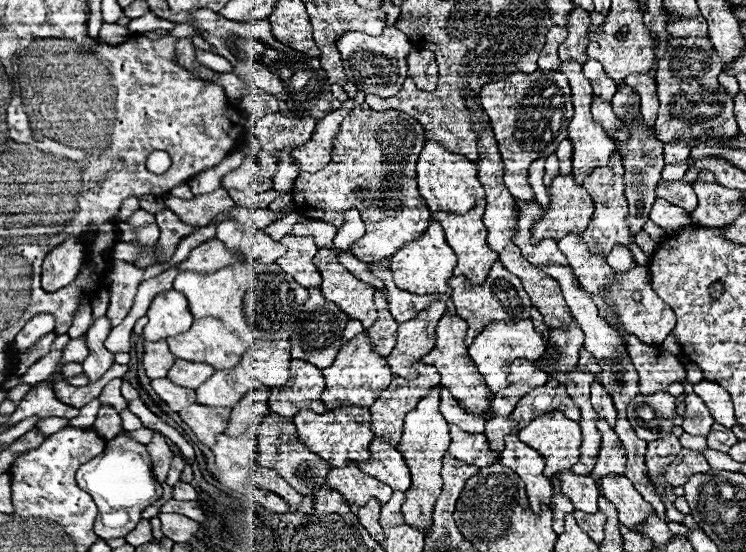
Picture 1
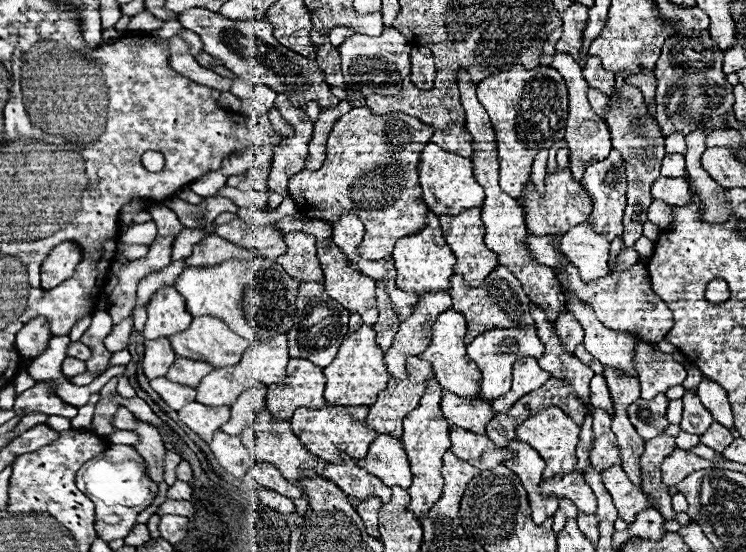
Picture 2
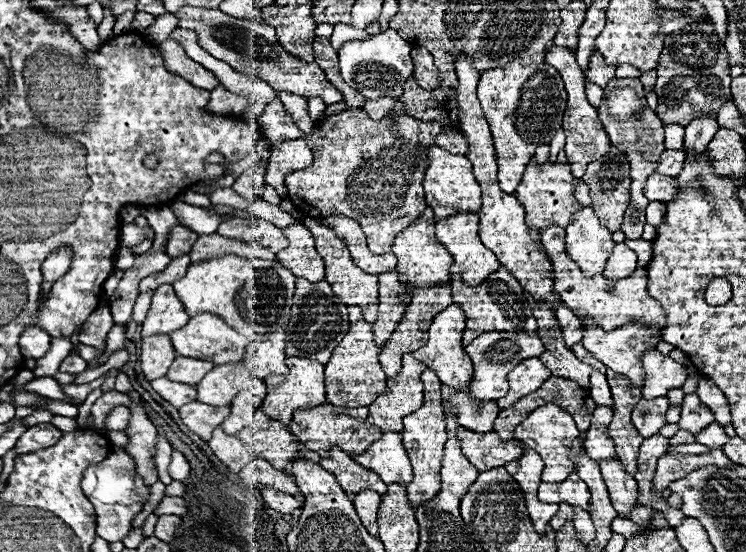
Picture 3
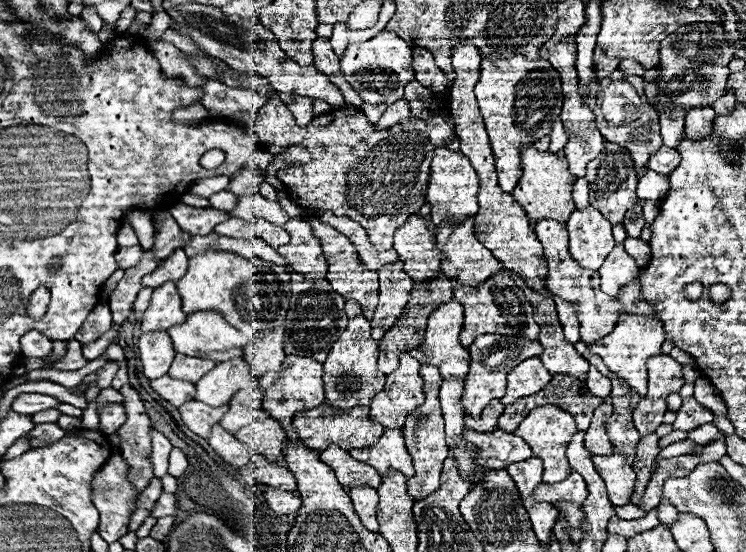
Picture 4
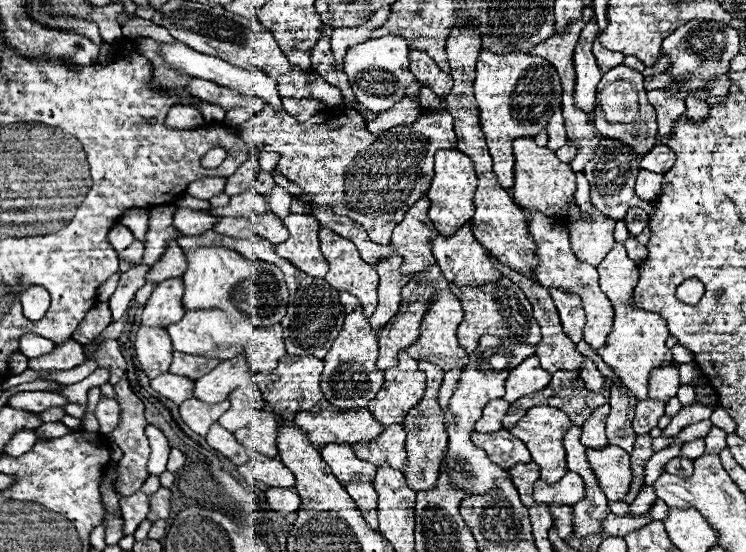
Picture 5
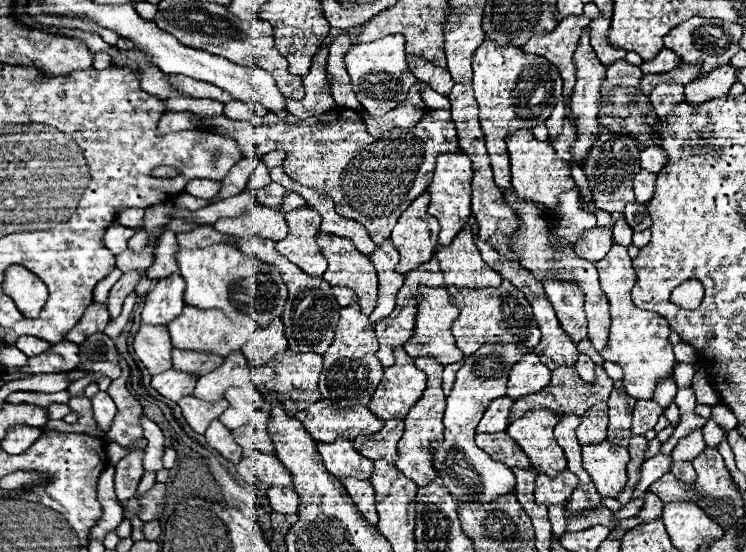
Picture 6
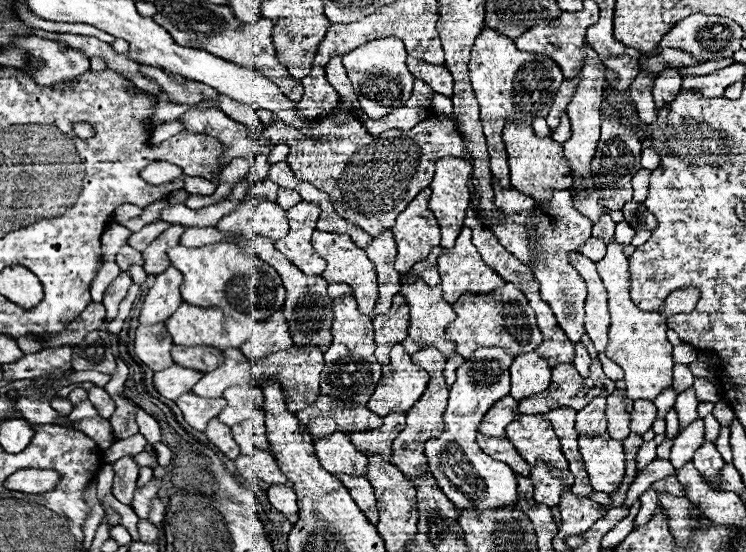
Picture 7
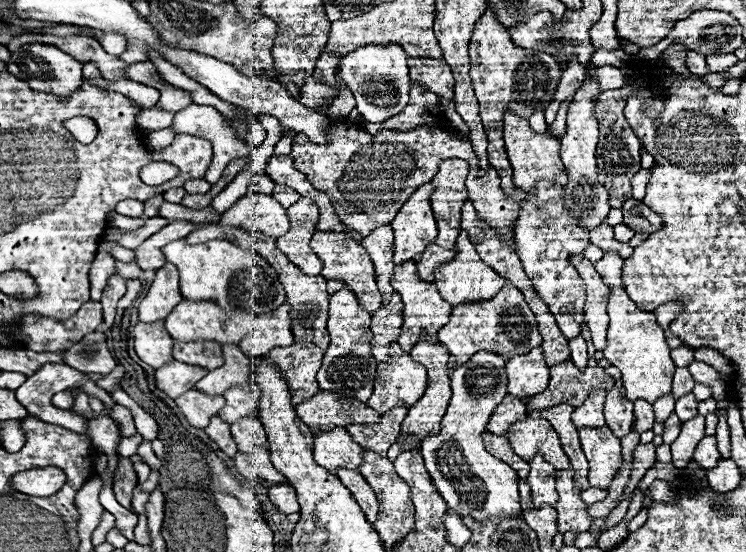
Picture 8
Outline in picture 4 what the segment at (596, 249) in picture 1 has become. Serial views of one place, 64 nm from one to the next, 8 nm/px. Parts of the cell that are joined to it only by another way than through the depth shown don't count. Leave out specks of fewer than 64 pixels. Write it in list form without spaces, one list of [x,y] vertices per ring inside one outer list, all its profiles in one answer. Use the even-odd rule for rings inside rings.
[[[606,142],[606,150],[596,158],[588,162],[586,168],[586,180],[590,184],[590,204],[600,210],[604,218],[610,220],[612,226],[620,224],[624,218],[624,212],[634,206],[636,198],[636,174],[634,174],[634,164],[630,162],[630,154],[626,154],[626,148]]]

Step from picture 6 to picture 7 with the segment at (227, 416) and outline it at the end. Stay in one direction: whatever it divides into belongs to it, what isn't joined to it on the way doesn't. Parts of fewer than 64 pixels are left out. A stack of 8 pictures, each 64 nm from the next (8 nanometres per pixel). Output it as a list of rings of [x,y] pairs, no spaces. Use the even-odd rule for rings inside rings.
[[[232,386],[224,392],[228,406],[218,414],[218,420],[226,426],[234,426],[246,418],[252,418],[258,410],[262,410],[264,398],[260,388],[252,386]]]

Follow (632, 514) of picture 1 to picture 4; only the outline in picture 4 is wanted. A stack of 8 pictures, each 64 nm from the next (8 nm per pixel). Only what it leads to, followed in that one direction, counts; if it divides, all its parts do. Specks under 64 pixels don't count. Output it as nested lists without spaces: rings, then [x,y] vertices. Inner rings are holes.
[[[618,452],[610,456],[592,456],[596,470],[606,482],[610,502],[614,506],[626,506],[630,504],[632,492],[634,492],[634,470],[626,464],[626,458]]]

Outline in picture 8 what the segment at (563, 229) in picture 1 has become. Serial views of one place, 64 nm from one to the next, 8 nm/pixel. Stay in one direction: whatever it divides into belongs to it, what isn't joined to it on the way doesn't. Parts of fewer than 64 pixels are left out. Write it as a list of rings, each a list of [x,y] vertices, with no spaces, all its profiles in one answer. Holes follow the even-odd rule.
[[[506,112],[504,114],[504,142],[506,142],[506,152],[510,158],[510,166],[512,166],[512,180],[516,188],[524,192],[532,192],[536,188],[538,178],[550,180],[558,186],[566,186],[568,176],[560,160],[560,142],[556,138],[552,138],[550,134],[536,134],[528,126],[528,120],[512,112]]]

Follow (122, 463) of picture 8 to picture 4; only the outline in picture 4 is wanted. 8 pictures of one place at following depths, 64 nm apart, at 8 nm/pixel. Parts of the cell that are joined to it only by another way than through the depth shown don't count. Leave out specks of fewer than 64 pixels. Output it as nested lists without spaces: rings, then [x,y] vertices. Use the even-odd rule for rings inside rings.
[[[124,386],[120,392],[124,396],[124,408],[128,414],[128,420],[118,430],[120,452],[128,460],[130,482],[134,482],[134,486],[138,486],[138,490],[144,490],[150,484],[150,480],[154,478],[152,462],[150,462],[152,426],[150,426],[150,418],[146,416],[146,410],[144,410],[144,404],[142,404],[138,392],[130,386]]]

